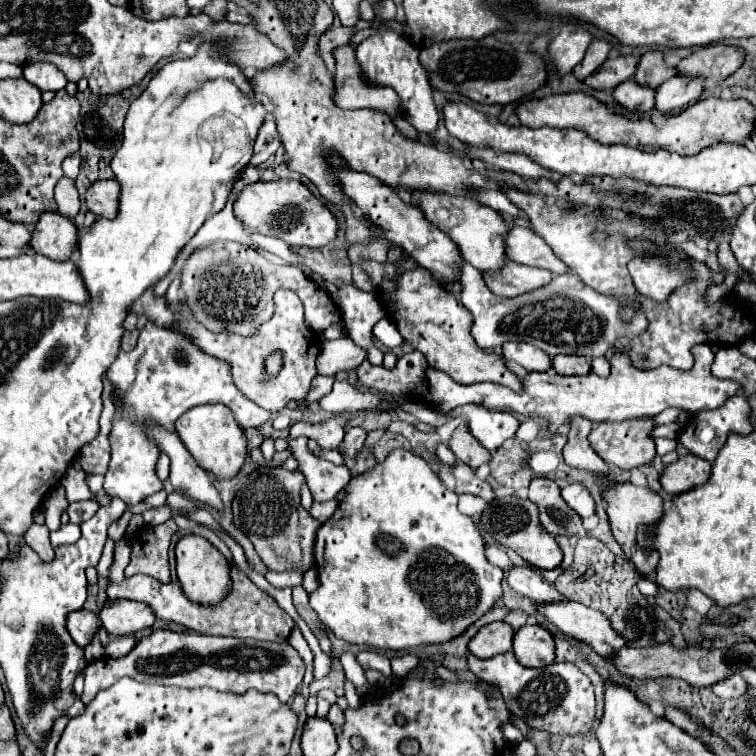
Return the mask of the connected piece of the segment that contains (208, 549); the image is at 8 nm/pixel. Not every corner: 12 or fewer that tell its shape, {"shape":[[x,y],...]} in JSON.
{"shape":[[200,535],[176,543],[176,573],[196,603],[232,589],[226,557]]}

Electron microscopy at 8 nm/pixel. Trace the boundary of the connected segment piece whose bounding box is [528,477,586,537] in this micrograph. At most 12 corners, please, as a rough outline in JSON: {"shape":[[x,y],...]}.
{"shape":[[534,477],[528,499],[554,537],[586,535],[580,515],[550,479]]}

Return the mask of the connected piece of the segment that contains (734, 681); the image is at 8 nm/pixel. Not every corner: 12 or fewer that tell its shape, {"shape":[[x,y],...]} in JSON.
{"shape":[[740,675],[716,683],[712,691],[724,699],[736,699],[748,691]]}

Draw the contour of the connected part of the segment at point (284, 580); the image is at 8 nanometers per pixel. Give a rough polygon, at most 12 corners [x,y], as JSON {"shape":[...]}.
{"shape":[[304,569],[268,571],[266,581],[272,587],[302,585]]}

